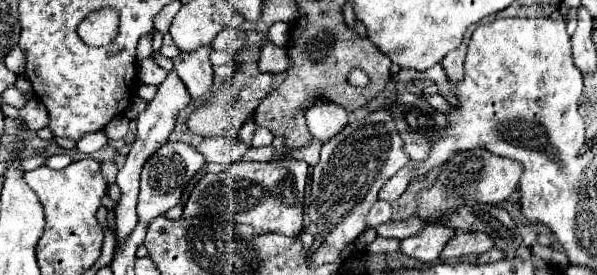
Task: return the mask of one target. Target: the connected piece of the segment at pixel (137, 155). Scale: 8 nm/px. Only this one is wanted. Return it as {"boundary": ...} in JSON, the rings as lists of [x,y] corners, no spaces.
{"boundary":[[[171,69],[167,73],[167,79],[159,85],[159,91],[155,95],[155,99],[147,105],[147,109],[143,113],[139,113],[137,117],[137,141],[133,143],[133,149],[131,153],[127,155],[127,161],[125,165],[119,169],[117,173],[117,185],[121,187],[121,199],[117,203],[117,209],[115,209],[115,227],[117,227],[117,243],[121,243],[135,227],[137,223],[137,215],[135,215],[135,205],[137,205],[137,193],[139,193],[139,173],[145,165],[145,161],[161,147],[167,143],[173,127],[175,127],[175,121],[177,121],[177,115],[189,105],[191,97],[183,85],[183,81],[179,79],[179,75],[175,73],[175,69]]]}

